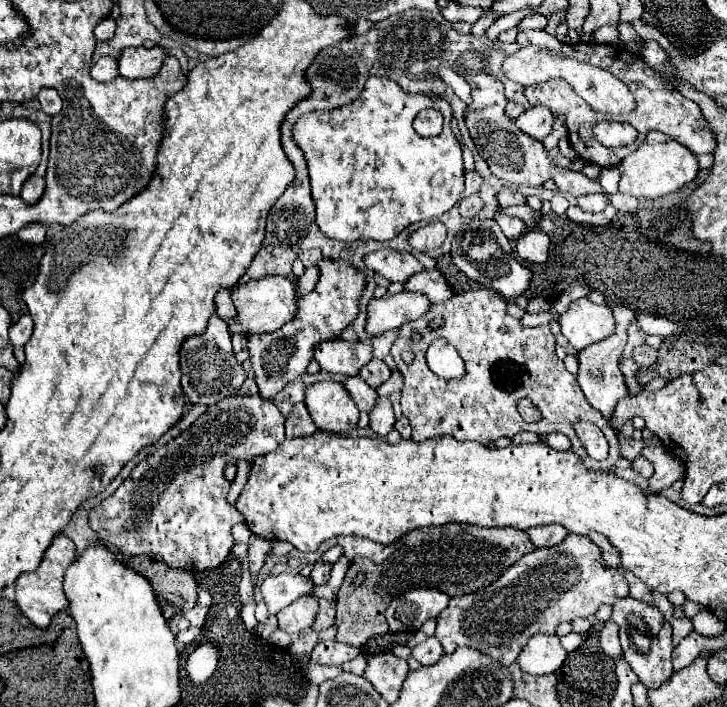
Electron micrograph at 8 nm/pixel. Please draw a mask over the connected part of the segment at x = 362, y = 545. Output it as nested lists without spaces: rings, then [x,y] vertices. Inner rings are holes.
[[[345,536],[345,538],[339,538],[339,544],[343,546],[345,556],[349,560],[361,556],[361,558],[373,560],[375,564],[381,564],[389,554],[393,554],[393,550],[397,550],[401,546],[401,540],[395,542],[393,546],[385,546],[385,544],[377,544],[373,540],[359,538],[359,536]]]

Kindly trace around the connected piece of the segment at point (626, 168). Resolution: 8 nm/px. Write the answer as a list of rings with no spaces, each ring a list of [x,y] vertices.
[[[649,130],[641,146],[619,162],[619,172],[621,172],[619,180],[621,192],[627,192],[635,198],[661,198],[693,182],[699,172],[699,162],[687,146],[679,144],[677,140],[673,140],[663,132]]]

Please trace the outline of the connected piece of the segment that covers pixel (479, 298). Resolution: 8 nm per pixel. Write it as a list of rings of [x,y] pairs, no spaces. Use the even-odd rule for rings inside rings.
[[[481,288],[471,292],[461,292],[443,304],[433,304],[433,308],[411,322],[399,326],[399,334],[391,346],[391,356],[405,380],[401,390],[401,408],[409,418],[413,428],[413,440],[423,442],[433,436],[451,434],[457,440],[473,440],[479,444],[489,444],[499,438],[513,438],[517,432],[535,432],[539,436],[561,432],[571,444],[573,452],[583,460],[589,470],[609,470],[621,458],[619,444],[615,432],[609,428],[607,420],[595,408],[589,408],[585,396],[581,396],[581,388],[577,388],[577,380],[573,374],[565,370],[563,360],[555,356],[555,336],[549,326],[527,328],[519,318],[507,314],[507,300],[503,300],[497,292]],[[419,330],[423,334],[421,342],[411,340],[411,332]],[[435,338],[445,338],[455,346],[459,356],[465,362],[465,376],[457,380],[445,380],[435,376],[425,360],[425,352]],[[403,350],[413,350],[413,364],[405,364],[401,360]],[[521,398],[529,398],[543,414],[543,420],[537,424],[527,424],[519,412],[517,402]],[[589,420],[595,422],[607,442],[609,442],[609,458],[605,462],[593,460],[585,448],[581,446],[573,422]]]

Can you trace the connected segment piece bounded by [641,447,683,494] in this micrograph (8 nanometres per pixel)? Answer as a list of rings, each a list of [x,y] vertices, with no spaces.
[[[646,447],[641,454],[647,460],[651,460],[655,466],[655,474],[649,478],[647,494],[657,494],[657,492],[669,488],[677,478],[683,476],[681,462],[667,450],[654,450]]]

